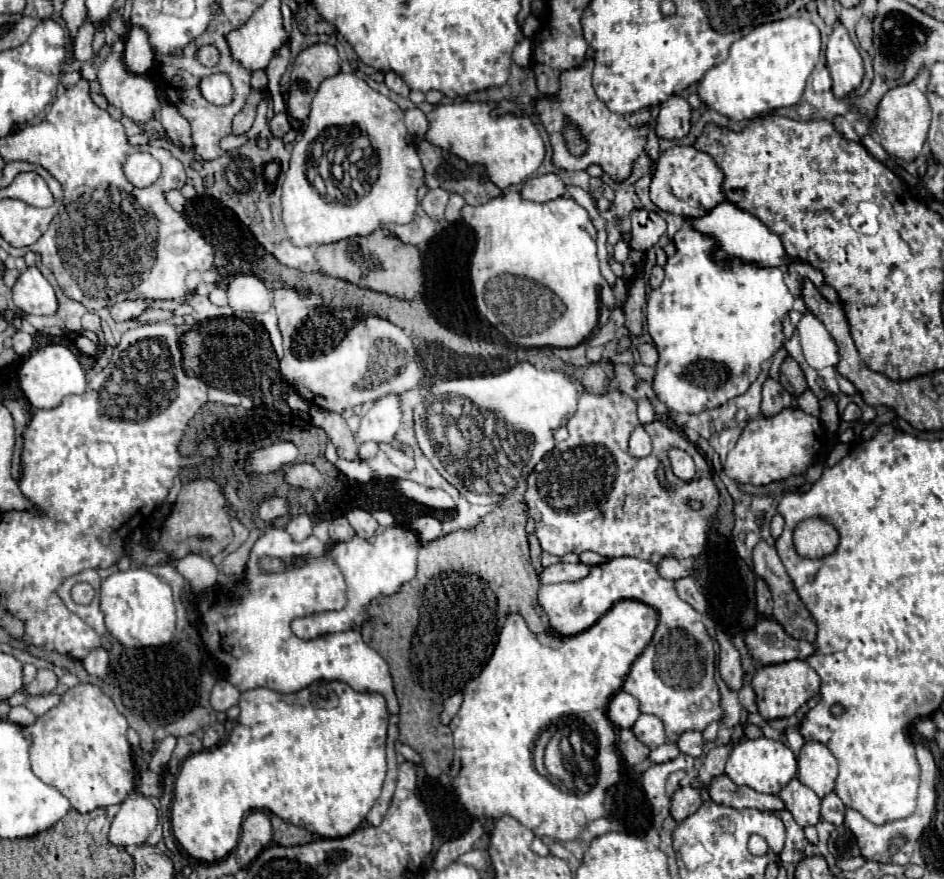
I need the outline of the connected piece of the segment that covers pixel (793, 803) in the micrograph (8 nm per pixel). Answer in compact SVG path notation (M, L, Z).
M793 778L781 792L779 798L785 802L785 808L793 814L795 822L805 828L805 826L815 826L819 822L819 810L821 810L821 800L819 796L801 784L797 778Z

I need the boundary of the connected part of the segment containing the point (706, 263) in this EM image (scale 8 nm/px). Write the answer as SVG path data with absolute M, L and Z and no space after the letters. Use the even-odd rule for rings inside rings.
M681 228L673 242L677 252L665 264L665 278L647 298L647 328L659 350L653 392L671 412L699 414L723 406L755 382L761 364L771 360L785 342L781 324L793 308L795 298L781 270L761 270L757 266L733 266L733 270L725 270L709 260L709 238L701 238L701 234L693 234L689 228Z

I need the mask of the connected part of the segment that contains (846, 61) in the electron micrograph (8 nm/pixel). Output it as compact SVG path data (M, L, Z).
M837 24L827 42L827 66L833 78L833 92L835 96L843 98L851 94L863 78L863 60L851 42L845 26Z

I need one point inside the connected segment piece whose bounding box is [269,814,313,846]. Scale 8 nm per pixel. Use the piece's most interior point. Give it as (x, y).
(285, 834)

